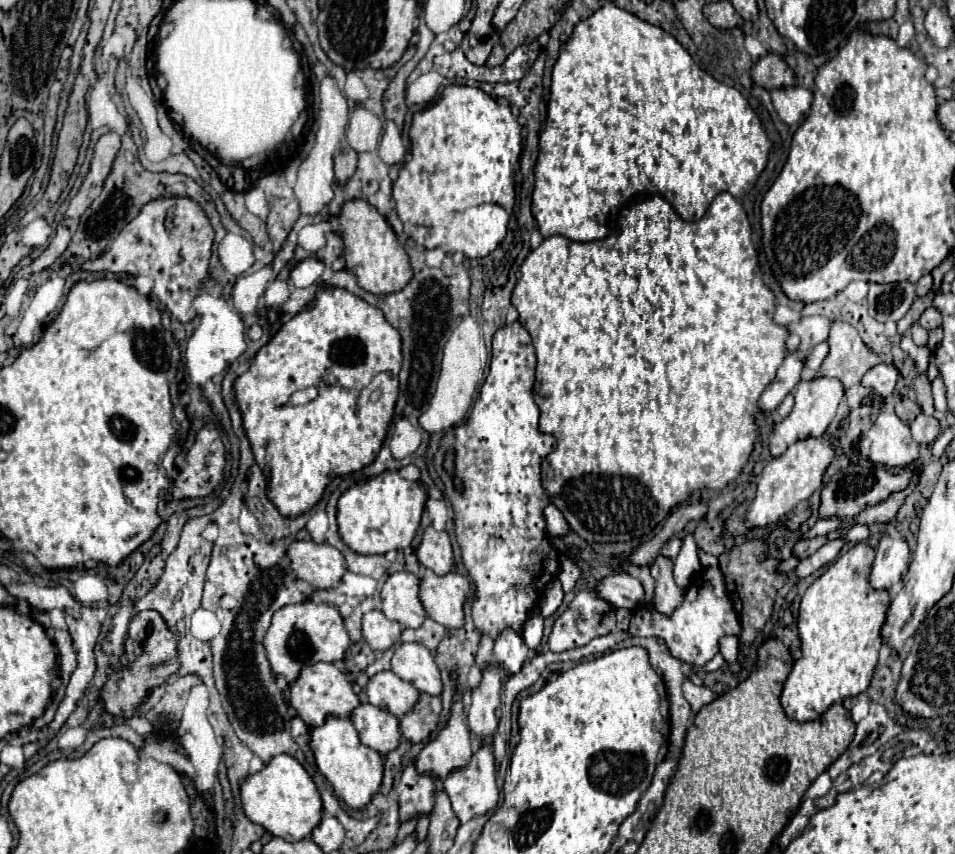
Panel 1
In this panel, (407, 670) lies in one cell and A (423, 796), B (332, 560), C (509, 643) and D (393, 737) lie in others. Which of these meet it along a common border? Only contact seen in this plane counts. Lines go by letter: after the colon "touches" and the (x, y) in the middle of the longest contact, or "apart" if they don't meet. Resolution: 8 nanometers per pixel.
A: apart
B: apart
C: apart
D: apart

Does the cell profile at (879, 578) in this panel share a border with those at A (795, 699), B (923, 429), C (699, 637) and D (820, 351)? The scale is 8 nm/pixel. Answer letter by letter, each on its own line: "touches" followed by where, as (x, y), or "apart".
A: touches (872, 586)
B: apart
C: apart
D: apart

